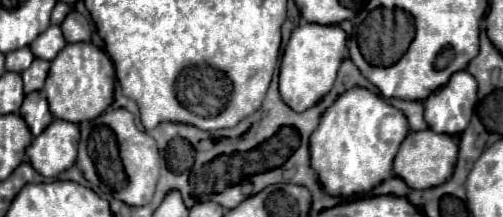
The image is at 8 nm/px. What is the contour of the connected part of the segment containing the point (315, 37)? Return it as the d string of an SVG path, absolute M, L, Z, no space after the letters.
M304 22L292 30L292 36L282 54L279 70L279 92L282 100L296 112L314 106L324 94L330 92L336 72L344 60L346 34L337 24L319 25Z

